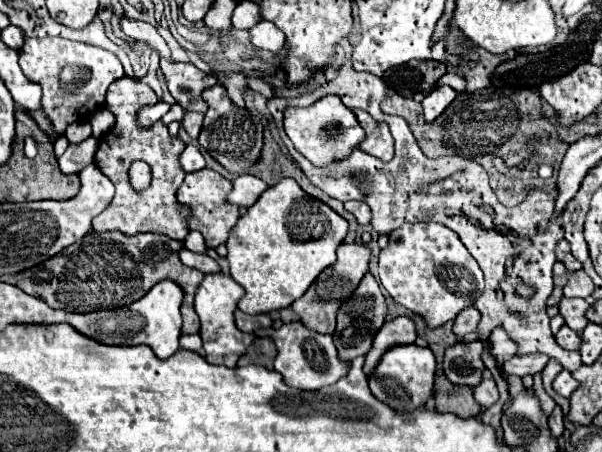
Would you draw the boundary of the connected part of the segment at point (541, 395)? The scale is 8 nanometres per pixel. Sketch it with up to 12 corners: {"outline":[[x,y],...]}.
{"outline":[[534,375],[534,395],[546,415],[552,413],[556,401],[544,391],[542,377]]}

